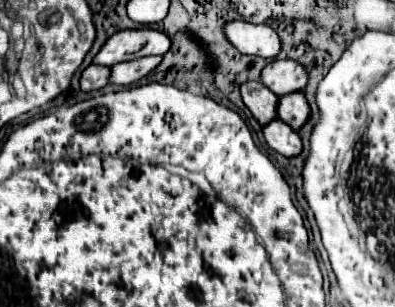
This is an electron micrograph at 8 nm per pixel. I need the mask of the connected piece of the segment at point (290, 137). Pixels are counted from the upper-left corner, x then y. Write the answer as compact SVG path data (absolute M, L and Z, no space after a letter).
M278 117L272 119L268 125L264 125L262 129L266 143L278 151L284 157L294 157L302 151L302 141L296 135L296 131L292 131L284 121L280 121Z

